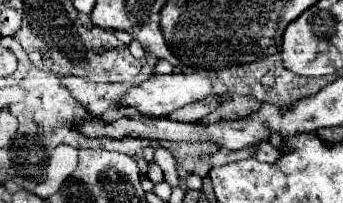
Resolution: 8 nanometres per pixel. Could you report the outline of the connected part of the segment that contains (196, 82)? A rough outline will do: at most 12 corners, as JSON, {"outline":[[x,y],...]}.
{"outline":[[199,73],[145,79],[123,97],[143,115],[171,111],[215,95]]}

